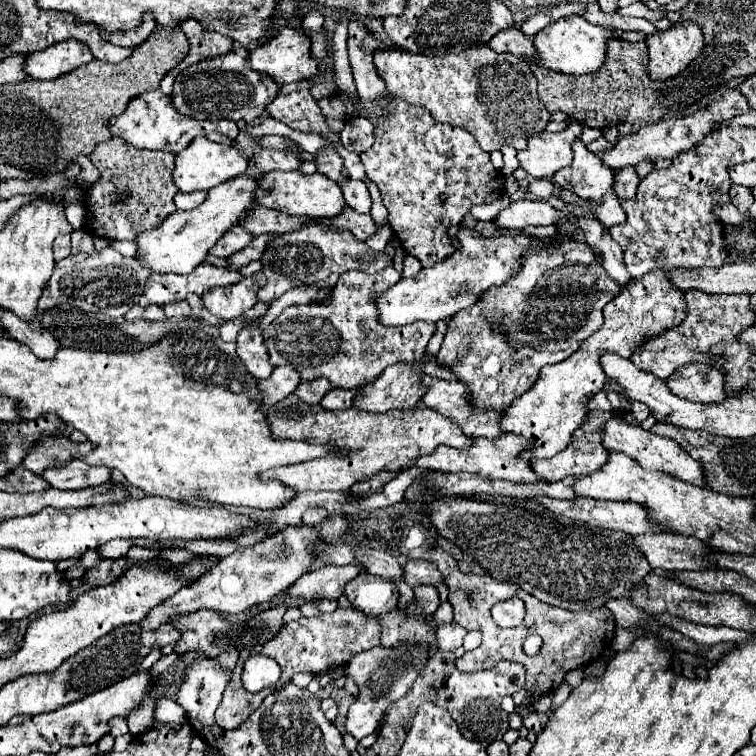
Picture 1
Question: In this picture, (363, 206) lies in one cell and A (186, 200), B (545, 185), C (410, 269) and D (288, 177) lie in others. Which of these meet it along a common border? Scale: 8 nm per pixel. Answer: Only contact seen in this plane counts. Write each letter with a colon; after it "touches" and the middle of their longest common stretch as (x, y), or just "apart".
A: apart
B: apart
C: apart
D: touches (342, 194)

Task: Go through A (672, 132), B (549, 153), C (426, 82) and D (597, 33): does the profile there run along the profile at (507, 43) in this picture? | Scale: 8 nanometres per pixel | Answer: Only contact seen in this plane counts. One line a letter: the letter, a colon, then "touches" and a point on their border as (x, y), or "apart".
A: apart
B: apart
C: touches (506, 52)
D: touches (534, 48)

